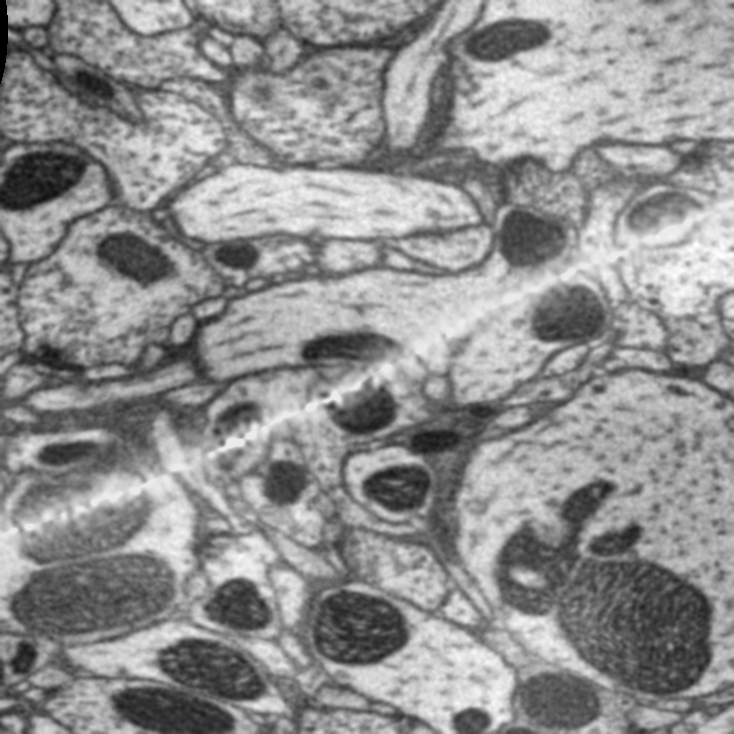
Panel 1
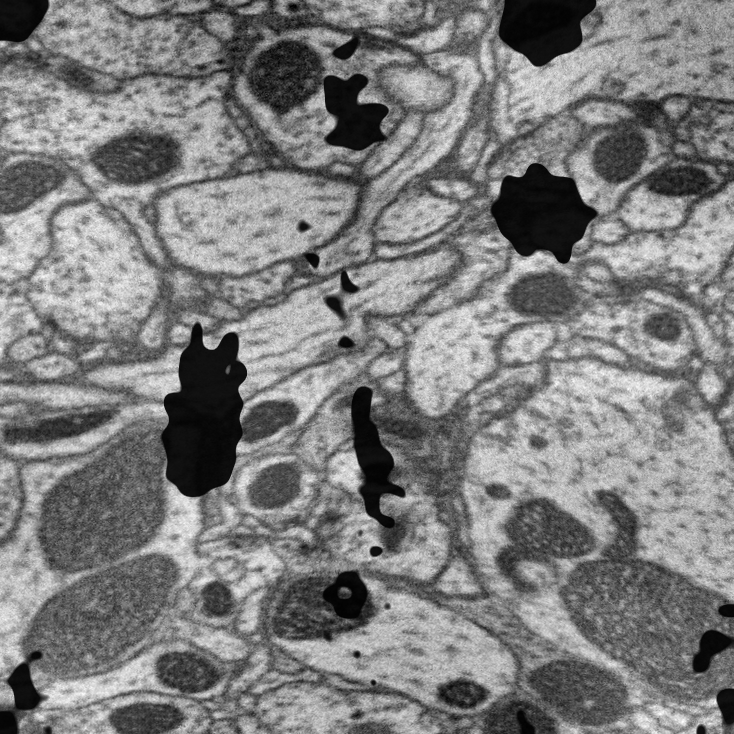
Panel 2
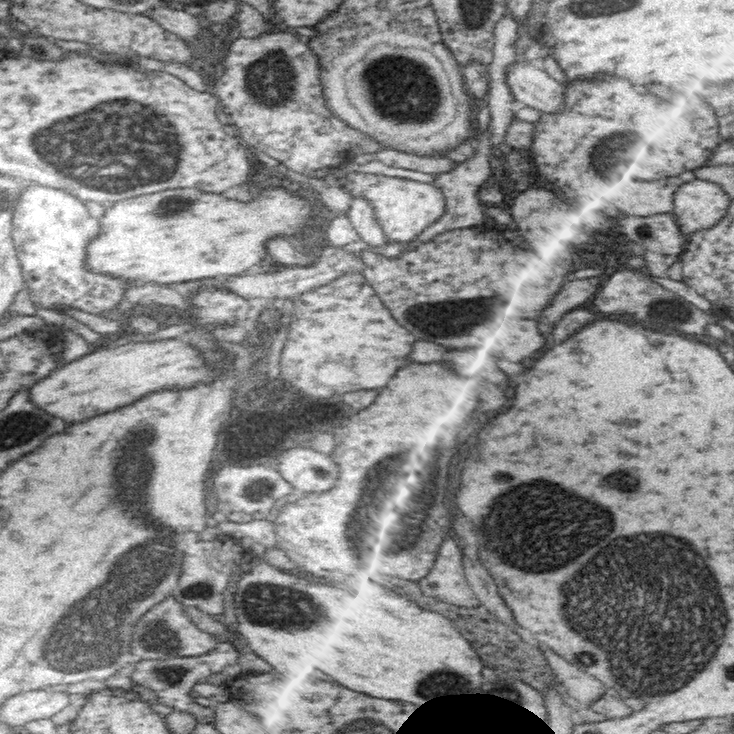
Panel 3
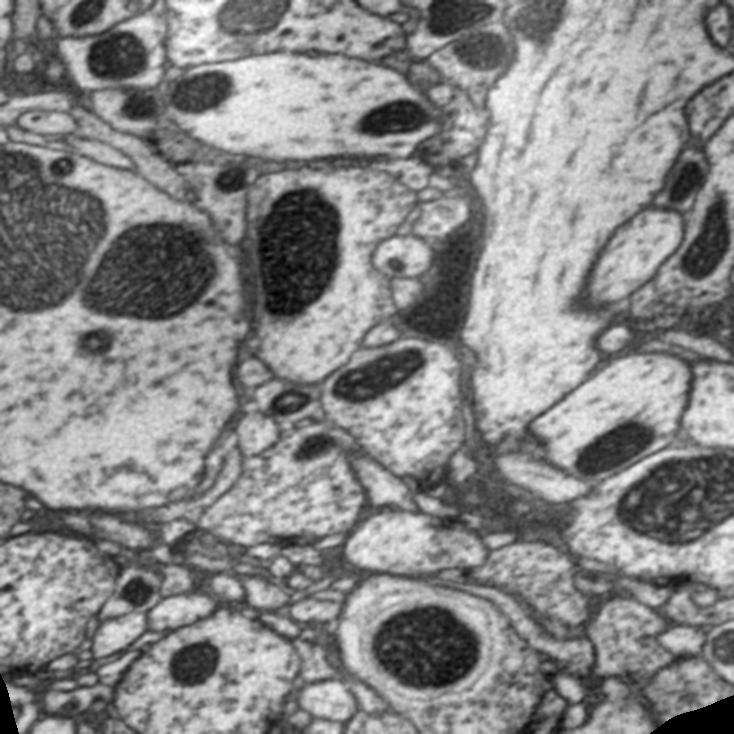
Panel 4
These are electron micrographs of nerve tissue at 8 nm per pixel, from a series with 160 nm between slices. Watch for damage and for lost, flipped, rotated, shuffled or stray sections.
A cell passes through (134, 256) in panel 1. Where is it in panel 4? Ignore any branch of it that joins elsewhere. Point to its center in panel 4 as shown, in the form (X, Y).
(724, 410)

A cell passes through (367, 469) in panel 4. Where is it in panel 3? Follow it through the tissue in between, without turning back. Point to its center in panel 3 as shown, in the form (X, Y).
(362, 215)

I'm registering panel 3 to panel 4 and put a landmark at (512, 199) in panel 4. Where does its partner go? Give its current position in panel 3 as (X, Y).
(170, 483)

